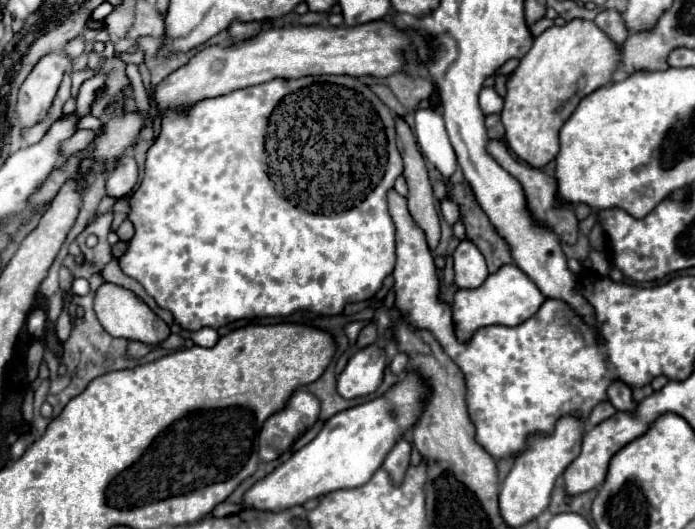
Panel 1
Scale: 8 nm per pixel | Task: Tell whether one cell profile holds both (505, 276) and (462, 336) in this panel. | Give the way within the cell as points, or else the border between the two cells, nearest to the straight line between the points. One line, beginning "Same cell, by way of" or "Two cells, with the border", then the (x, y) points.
Same cell, by way of (479, 305)

